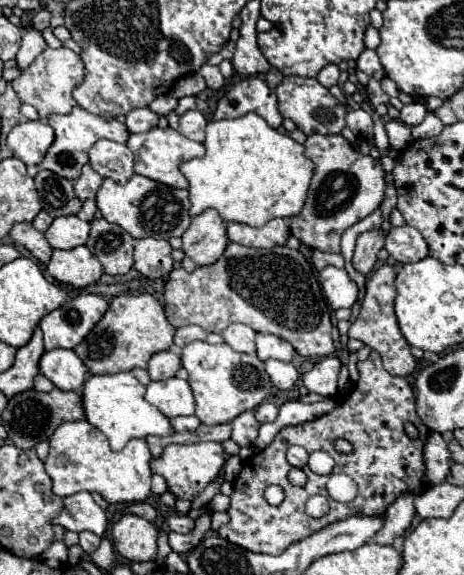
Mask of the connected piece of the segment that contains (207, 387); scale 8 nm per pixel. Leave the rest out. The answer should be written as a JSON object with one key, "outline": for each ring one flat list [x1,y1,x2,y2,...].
{"outline":[[191,342,181,352,181,364,189,372,189,386,197,402,195,416,203,424,231,422,239,414,257,408,271,392,265,364,255,354,235,352,229,344]]}

